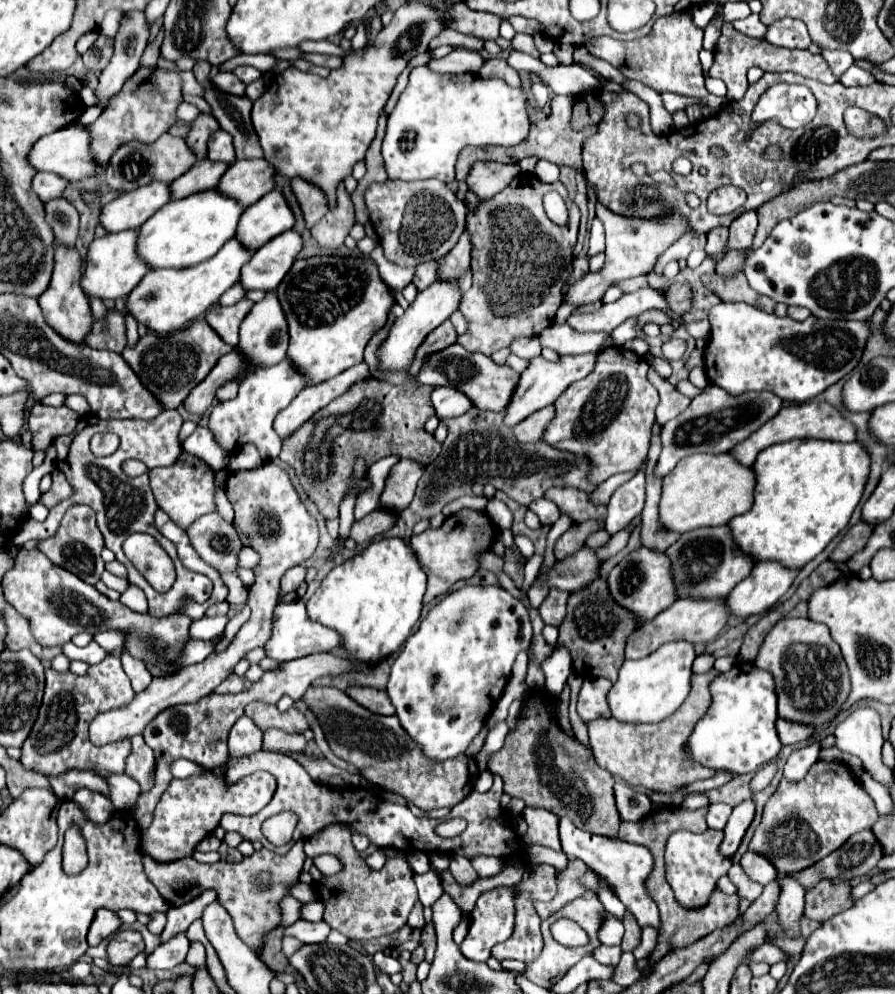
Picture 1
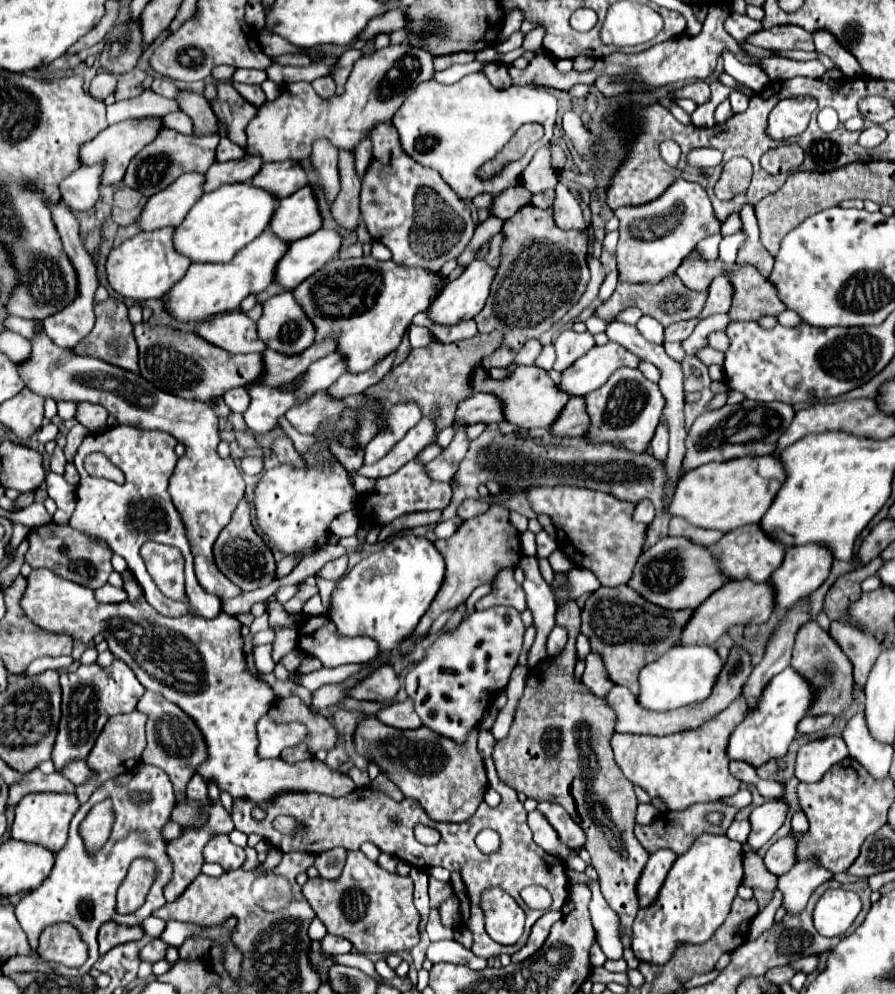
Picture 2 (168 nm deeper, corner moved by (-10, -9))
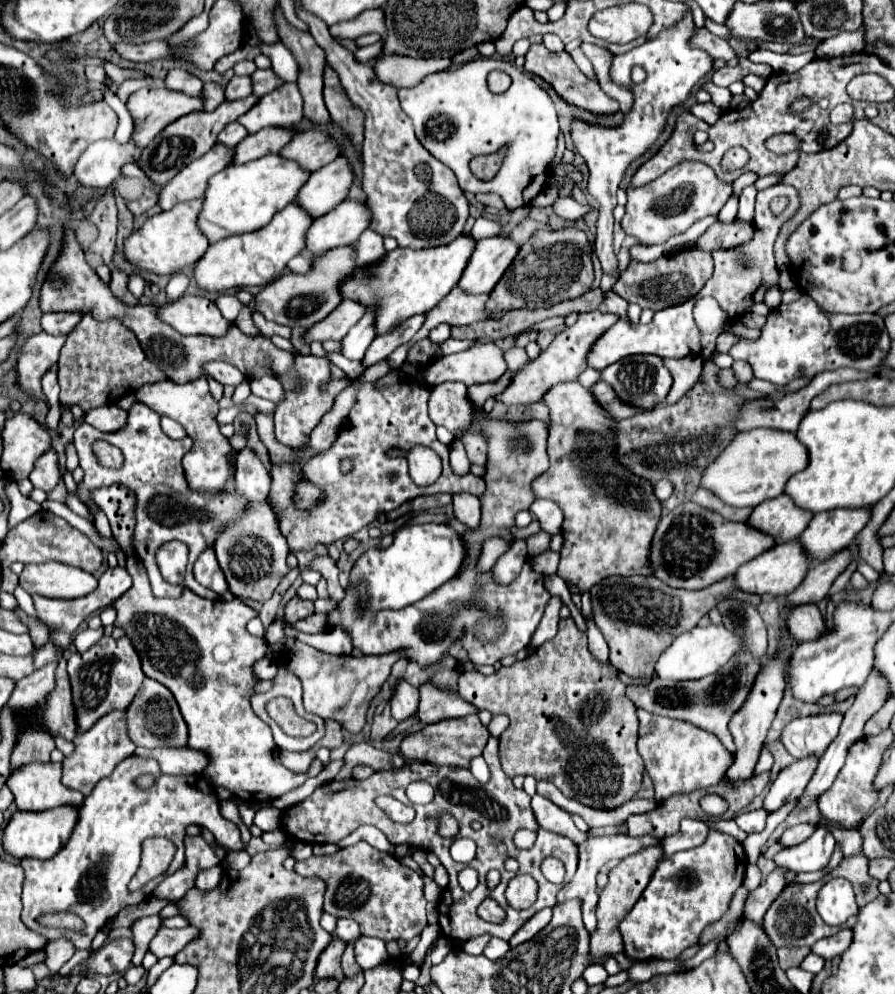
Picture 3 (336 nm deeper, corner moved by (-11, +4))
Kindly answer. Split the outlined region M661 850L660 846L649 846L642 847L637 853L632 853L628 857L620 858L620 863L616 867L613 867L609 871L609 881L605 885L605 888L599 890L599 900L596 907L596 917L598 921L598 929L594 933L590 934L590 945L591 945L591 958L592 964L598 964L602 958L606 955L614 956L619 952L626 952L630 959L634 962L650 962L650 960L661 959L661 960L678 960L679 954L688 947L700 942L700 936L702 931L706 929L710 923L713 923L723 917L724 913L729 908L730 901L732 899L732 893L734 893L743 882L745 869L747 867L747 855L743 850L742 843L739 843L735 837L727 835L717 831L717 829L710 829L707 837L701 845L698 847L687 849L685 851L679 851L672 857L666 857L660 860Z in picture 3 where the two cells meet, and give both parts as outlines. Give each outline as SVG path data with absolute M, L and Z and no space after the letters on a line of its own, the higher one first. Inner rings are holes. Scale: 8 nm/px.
M713 828L698 847L660 860L641 897L619 923L624 952L634 962L678 960L682 951L700 942L702 931L710 923L723 917L732 893L743 882L746 867L742 843Z
M660 846L642 847L637 853L620 858L619 865L609 871L609 881L605 888L600 889L598 893L599 900L596 907L598 929L590 934L592 964L598 964L608 954L614 956L619 952L624 952L624 943L619 932L619 923L633 909L643 890L646 889L655 868L658 867L660 856Z

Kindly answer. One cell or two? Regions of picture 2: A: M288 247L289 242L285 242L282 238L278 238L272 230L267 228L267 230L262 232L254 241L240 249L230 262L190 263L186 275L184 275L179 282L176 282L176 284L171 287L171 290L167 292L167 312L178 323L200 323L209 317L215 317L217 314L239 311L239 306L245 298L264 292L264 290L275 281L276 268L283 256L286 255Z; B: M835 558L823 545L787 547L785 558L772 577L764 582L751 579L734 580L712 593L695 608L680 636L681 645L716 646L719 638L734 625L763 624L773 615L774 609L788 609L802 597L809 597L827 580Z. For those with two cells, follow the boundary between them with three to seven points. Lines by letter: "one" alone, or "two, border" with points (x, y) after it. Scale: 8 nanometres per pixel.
A: one
B: two, border (769, 580), (775, 590), (775, 607)

